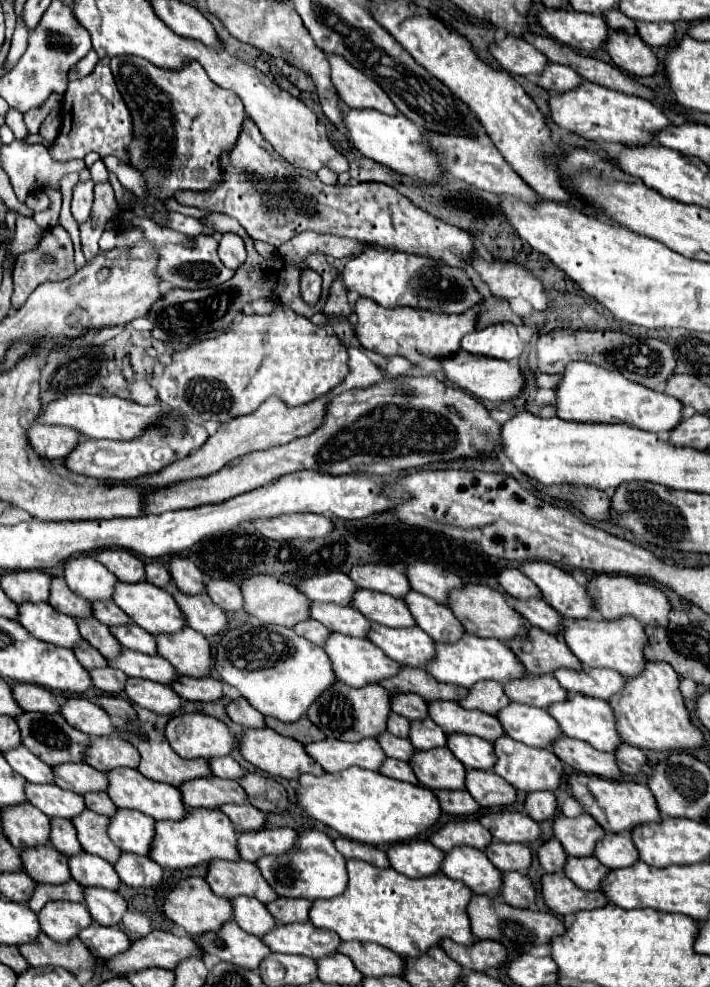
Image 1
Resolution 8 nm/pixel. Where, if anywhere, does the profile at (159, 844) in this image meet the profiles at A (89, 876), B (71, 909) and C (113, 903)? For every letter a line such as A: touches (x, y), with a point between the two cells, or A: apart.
A: apart
B: apart
C: apart

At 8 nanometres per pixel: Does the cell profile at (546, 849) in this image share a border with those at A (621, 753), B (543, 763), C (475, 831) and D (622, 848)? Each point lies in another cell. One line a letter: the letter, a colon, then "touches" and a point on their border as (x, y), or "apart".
A: apart
B: apart
C: apart
D: apart

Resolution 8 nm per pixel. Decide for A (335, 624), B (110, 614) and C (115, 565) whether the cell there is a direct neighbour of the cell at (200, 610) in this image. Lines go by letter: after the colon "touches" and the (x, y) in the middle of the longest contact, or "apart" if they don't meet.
A: apart
B: apart
C: apart

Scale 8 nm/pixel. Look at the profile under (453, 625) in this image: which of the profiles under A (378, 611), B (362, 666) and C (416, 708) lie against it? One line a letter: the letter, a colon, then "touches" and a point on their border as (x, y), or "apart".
A: touches (409, 611)
B: apart
C: apart

